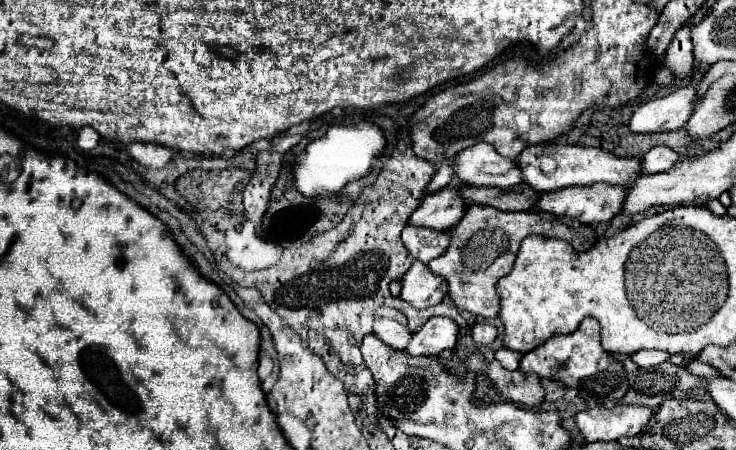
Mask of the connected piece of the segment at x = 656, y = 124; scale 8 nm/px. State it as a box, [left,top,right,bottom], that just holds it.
[629,85,697,133]

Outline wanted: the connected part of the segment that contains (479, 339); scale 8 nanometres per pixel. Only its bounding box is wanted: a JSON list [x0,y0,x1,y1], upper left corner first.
[473,323,497,345]

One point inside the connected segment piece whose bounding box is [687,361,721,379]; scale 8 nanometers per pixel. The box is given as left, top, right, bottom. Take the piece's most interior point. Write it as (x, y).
(702, 369)

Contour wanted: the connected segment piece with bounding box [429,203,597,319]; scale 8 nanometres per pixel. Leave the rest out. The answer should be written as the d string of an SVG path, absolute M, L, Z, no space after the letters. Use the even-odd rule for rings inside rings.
M481 203L471 205L463 221L455 225L455 229L449 229L449 233L451 233L451 243L447 251L441 257L429 261L429 269L447 279L449 297L453 299L457 309L481 315L485 319L495 319L499 315L499 295L495 285L499 277L505 277L511 271L519 245L527 235L539 233L555 239L561 237L563 241L571 243L577 251L591 249L597 241L595 229L589 229L589 235L583 237L579 231L565 225L563 219L559 219L555 213L537 211L537 209L501 211L497 207L481 205Z

